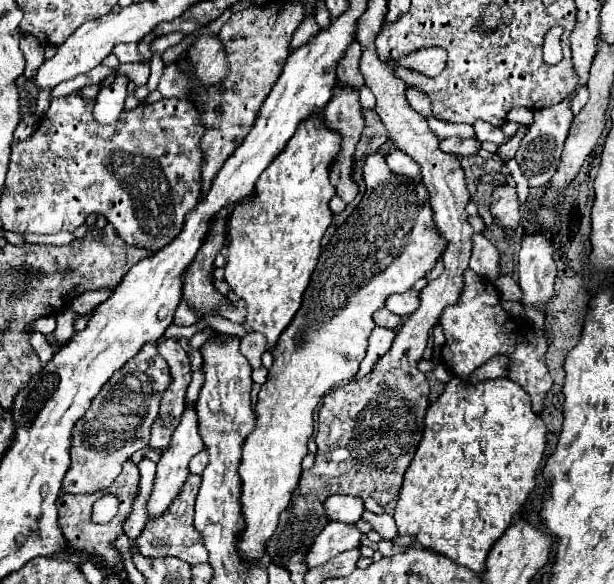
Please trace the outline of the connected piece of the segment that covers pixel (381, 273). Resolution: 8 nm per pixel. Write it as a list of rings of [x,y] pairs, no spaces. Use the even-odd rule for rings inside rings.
[[[381,149],[365,159],[363,177],[367,191],[359,207],[335,231],[319,255],[301,309],[271,351],[275,361],[269,367],[267,383],[259,391],[255,429],[243,443],[239,465],[239,503],[245,525],[235,547],[245,563],[261,561],[265,543],[277,529],[281,511],[289,507],[289,499],[301,477],[307,441],[313,433],[313,411],[327,391],[339,387],[341,381],[351,381],[357,373],[375,327],[371,315],[385,307],[389,295],[409,291],[417,279],[425,277],[445,249],[445,241],[433,225],[429,197],[397,193],[413,191],[413,185],[389,171]]]

